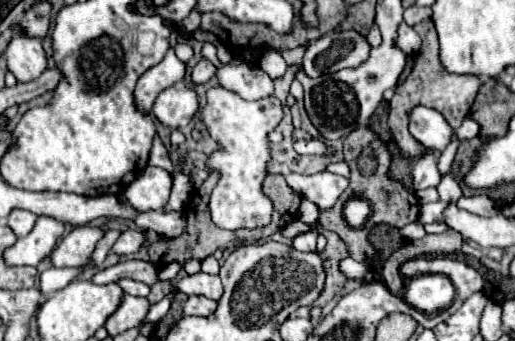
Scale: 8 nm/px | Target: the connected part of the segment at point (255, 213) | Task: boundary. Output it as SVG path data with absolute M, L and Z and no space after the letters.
M214 86L206 92L208 104L202 110L202 122L208 126L210 136L220 142L222 150L214 152L208 160L208 170L218 170L220 180L216 184L214 196L210 196L212 222L220 228L236 230L244 226L266 226L270 222L272 204L262 194L262 182L266 176L266 162L270 160L268 132L274 130L284 108L276 96L262 98L258 102L248 102L236 92L222 86Z

